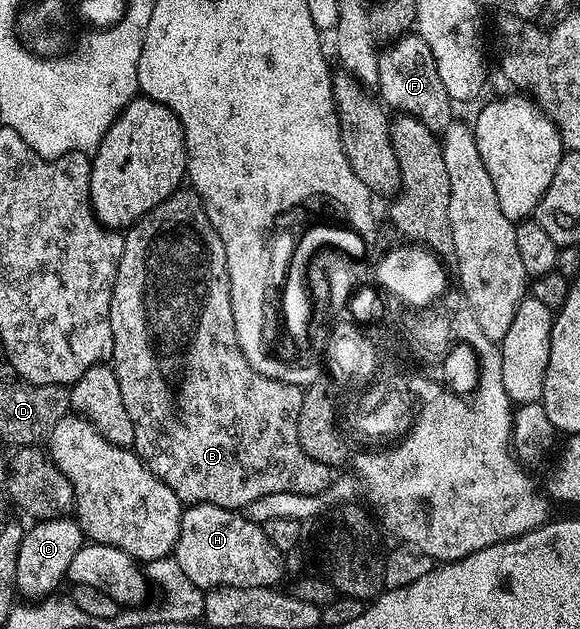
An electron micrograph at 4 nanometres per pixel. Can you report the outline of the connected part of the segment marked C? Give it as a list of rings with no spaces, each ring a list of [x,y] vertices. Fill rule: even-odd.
[[[73,517],[43,518],[35,521],[31,530],[27,529],[22,535],[20,552],[16,556],[17,593],[23,594],[23,599],[37,600],[49,598],[55,593],[58,585],[66,582],[68,564],[72,564],[76,552],[84,544],[84,535]]]

